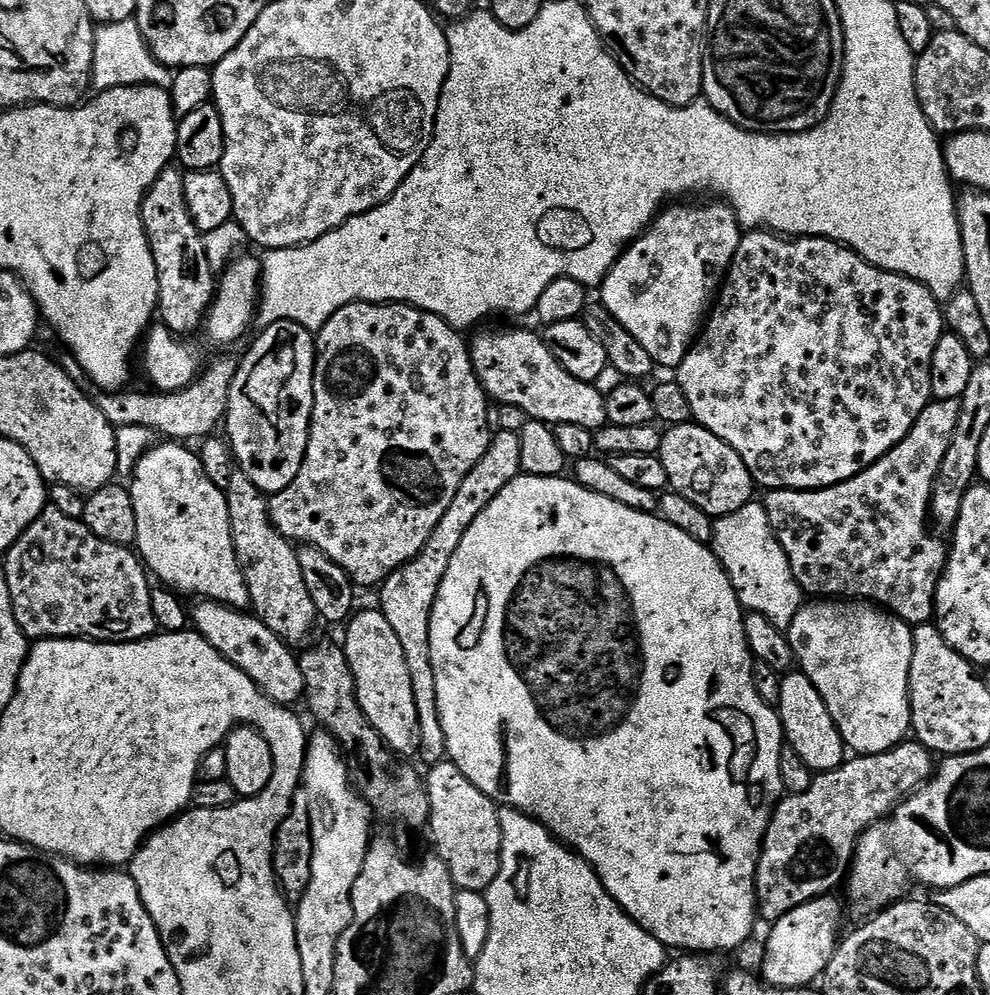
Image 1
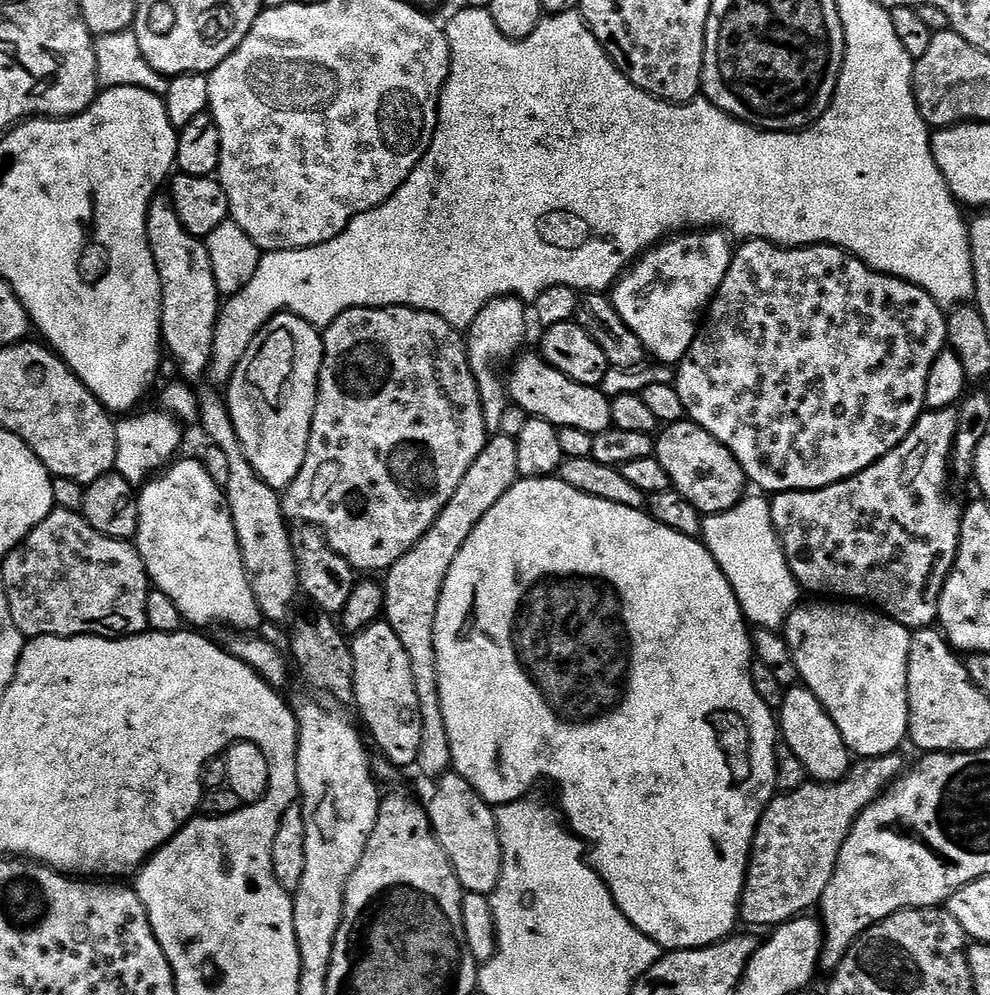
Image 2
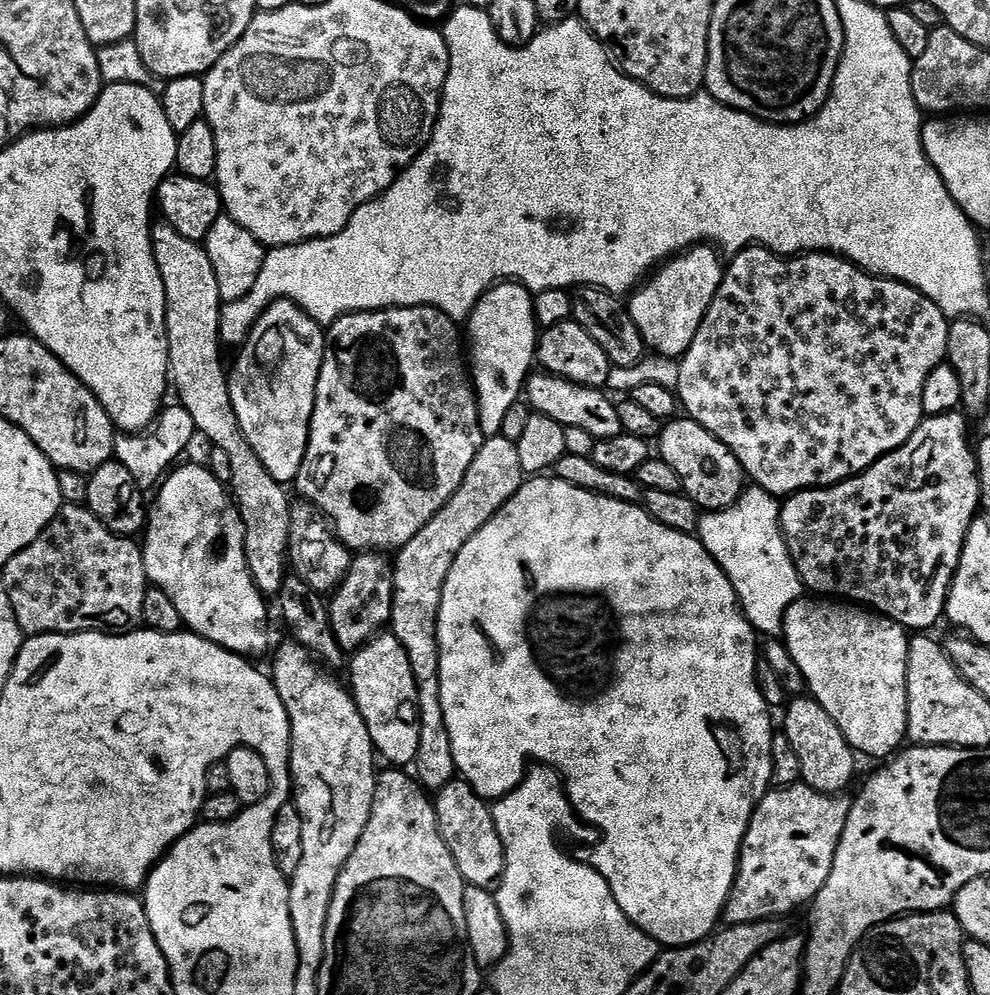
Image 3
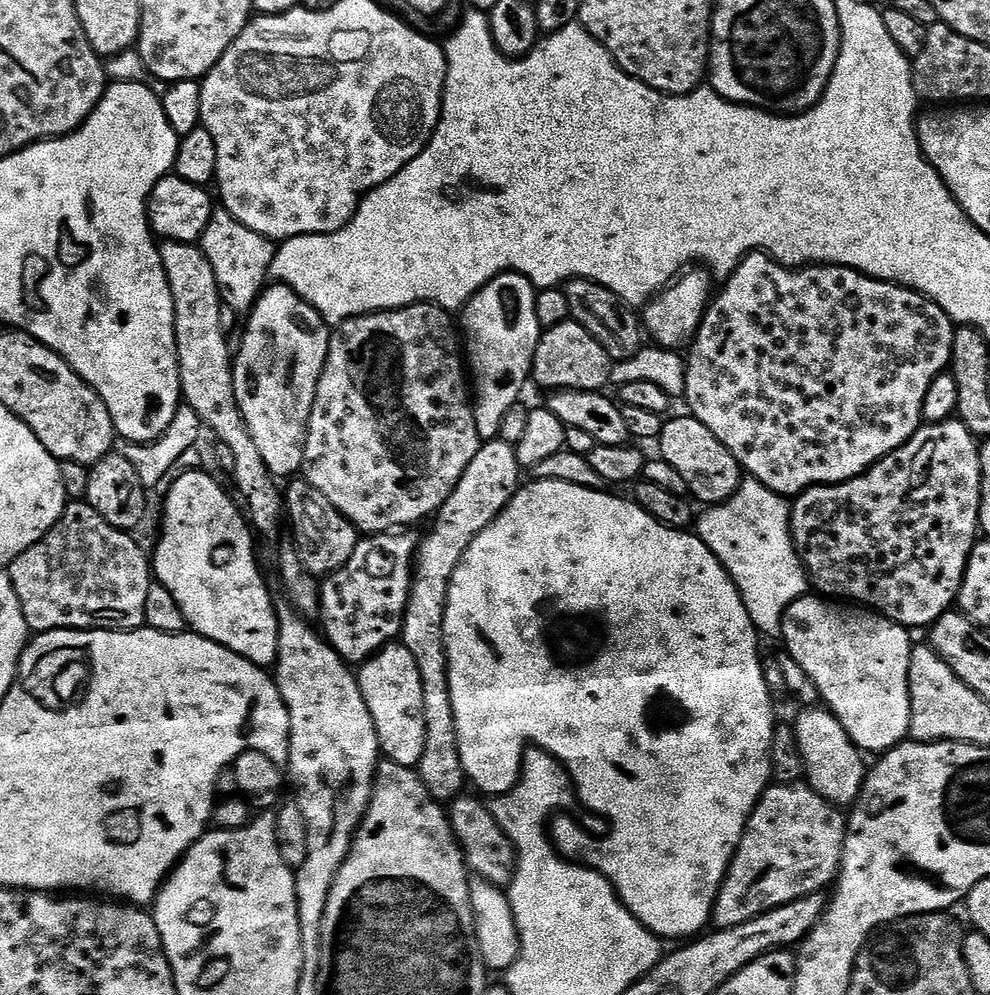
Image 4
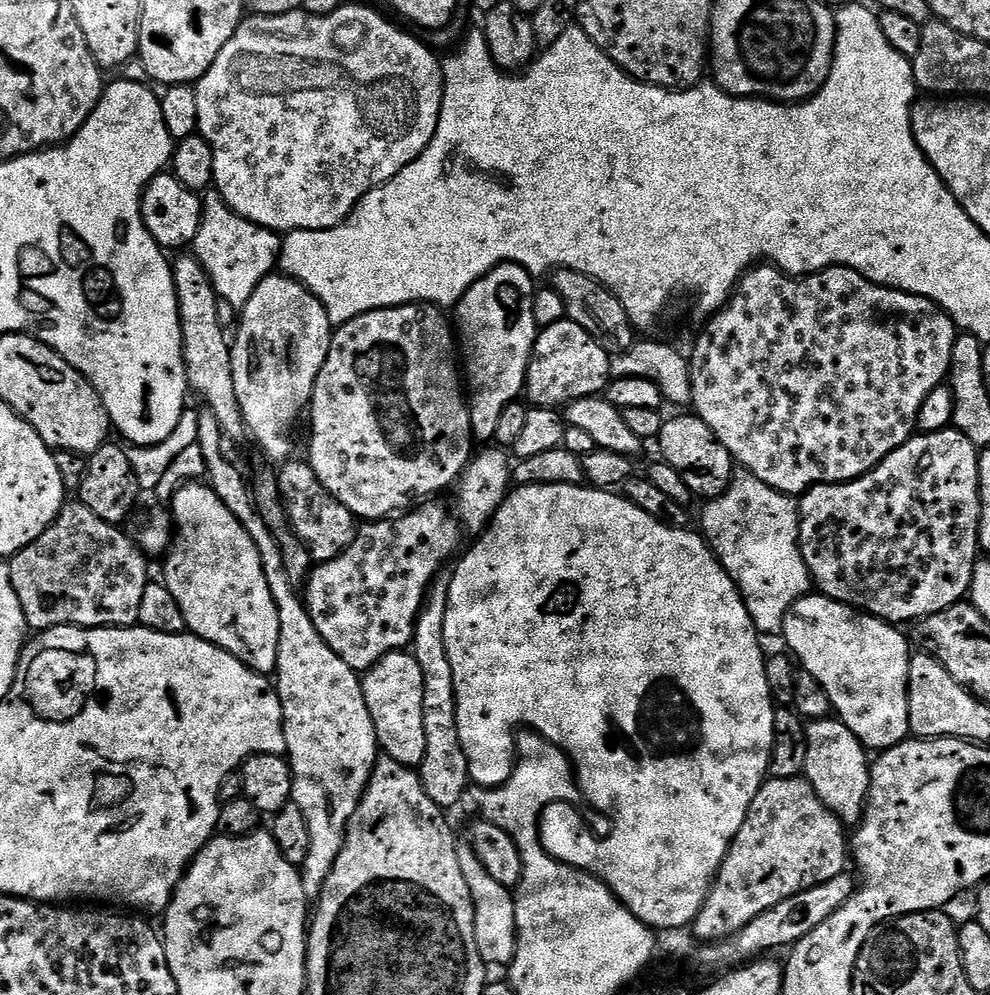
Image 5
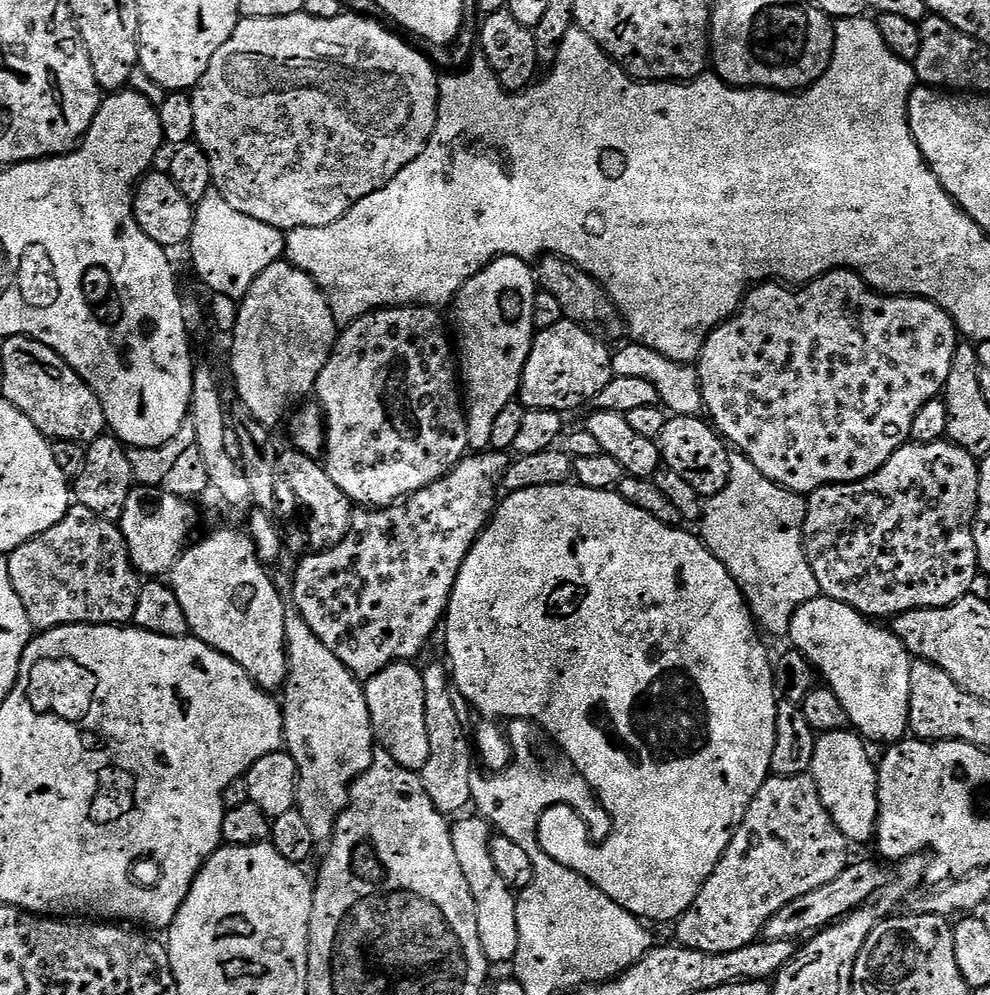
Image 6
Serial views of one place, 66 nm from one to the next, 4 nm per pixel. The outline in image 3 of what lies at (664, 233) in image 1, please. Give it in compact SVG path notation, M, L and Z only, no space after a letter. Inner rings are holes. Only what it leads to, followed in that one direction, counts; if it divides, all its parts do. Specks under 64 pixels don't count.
M697 244L661 264L631 293L632 301L629 299L626 307L634 326L638 326L645 349L673 358L690 350L690 342L694 342L694 334L698 334L710 302L714 302L714 294L722 286L726 264L720 259L721 253L715 247Z

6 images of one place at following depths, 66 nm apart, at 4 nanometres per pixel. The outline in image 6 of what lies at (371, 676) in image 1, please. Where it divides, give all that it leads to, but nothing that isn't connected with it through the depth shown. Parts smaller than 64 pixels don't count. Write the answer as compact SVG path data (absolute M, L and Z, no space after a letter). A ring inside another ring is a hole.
M412 662L386 666L386 670L364 684L364 693L375 743L386 754L390 754L398 766L420 773L430 758L430 734L426 734L424 673L416 666Z

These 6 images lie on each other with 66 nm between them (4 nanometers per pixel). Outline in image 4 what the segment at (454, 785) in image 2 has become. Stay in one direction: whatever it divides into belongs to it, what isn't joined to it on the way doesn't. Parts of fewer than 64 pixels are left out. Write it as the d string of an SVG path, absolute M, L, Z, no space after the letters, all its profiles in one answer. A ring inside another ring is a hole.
M461 794L450 804L452 833L464 853L464 863L473 877L490 882L495 888L507 890L516 873L516 850L508 835L498 826L491 807L483 799L468 795Z

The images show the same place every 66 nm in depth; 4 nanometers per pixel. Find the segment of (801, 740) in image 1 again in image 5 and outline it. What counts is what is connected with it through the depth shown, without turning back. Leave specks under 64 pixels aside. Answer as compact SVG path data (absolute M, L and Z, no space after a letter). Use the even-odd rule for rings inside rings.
M838 718L813 720L807 725L806 766L803 775L808 785L818 794L820 801L845 826L855 826L864 816L864 805L870 790L870 756L853 732Z

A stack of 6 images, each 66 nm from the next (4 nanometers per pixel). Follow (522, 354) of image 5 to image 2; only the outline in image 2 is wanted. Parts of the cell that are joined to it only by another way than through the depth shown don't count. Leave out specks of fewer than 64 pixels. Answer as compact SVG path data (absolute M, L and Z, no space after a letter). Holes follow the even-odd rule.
M499 296L497 300L491 300L486 306L482 306L478 318L474 318L474 322L466 330L468 361L478 382L478 394L482 398L482 414L486 418L488 431L492 434L499 433L502 414L506 414L510 403L508 385L502 372L500 376L500 367L504 363L507 365L515 361L518 353L525 347L524 335L528 332L530 312L524 308L527 308L525 301L518 296Z

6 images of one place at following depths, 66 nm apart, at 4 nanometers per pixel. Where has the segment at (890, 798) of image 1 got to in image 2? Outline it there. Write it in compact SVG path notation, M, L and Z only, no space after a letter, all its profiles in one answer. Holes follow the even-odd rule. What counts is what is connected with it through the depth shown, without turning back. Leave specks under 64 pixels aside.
M896 752L885 756L869 756L857 759L847 774L841 780L835 780L833 784L809 782L793 792L773 796L768 809L762 814L752 843L752 856L748 859L748 877L740 899L740 920L753 924L756 928L771 929L815 909L838 866L838 854L854 822L866 810L866 806L873 804L880 794L901 776L905 768L906 763L904 764L903 758Z

